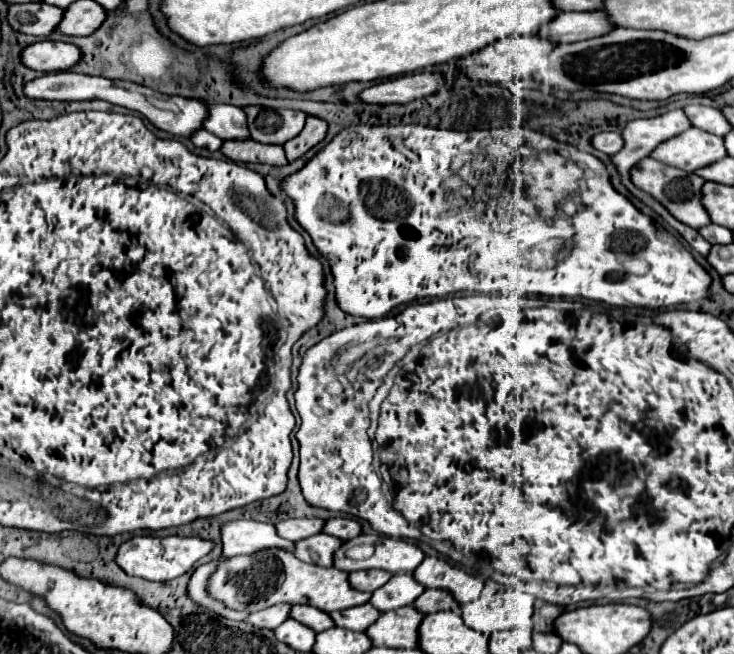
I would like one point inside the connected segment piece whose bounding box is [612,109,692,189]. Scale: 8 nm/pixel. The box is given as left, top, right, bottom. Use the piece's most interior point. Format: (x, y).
(640, 136)

